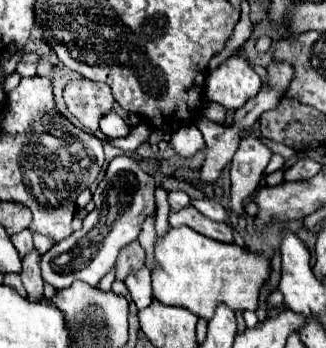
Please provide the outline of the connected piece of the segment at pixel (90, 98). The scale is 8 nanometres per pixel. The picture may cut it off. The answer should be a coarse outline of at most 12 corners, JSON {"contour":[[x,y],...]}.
{"contour":[[70,80],[64,100],[90,132],[114,104],[108,84]]}

